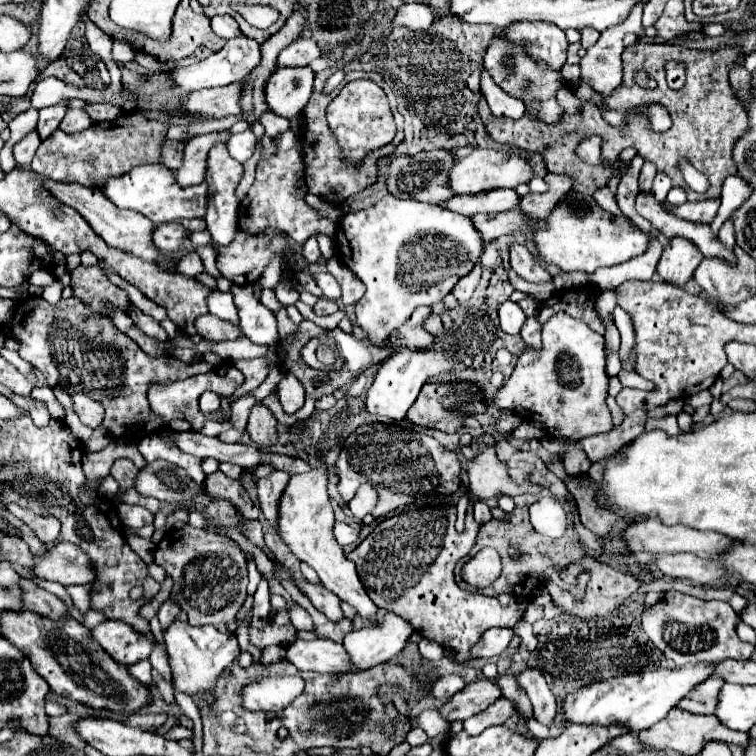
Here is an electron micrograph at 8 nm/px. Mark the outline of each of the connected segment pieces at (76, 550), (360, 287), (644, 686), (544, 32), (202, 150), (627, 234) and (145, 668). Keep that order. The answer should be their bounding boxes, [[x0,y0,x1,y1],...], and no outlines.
[[34,543,96,585],[326,259,366,305],[562,661,716,733],[506,23,566,69],[176,131,230,185],[534,191,652,273],[128,659,154,685]]

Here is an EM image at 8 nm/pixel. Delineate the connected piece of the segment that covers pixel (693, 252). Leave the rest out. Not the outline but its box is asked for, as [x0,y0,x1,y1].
[658,237,704,287]

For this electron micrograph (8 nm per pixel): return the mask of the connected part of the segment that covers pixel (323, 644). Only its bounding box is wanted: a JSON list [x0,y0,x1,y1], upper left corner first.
[286,639,354,673]

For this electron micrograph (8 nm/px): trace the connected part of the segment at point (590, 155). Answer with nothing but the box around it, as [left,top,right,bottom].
[578,135,606,165]

